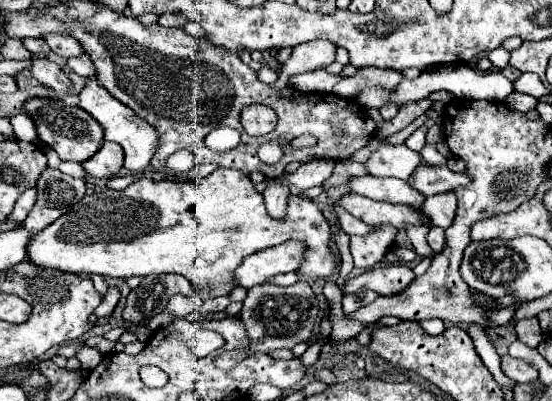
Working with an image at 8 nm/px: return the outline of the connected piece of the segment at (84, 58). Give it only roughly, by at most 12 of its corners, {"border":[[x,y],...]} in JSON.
{"border":[[87,53],[69,59],[77,75],[93,77],[95,67]]}

